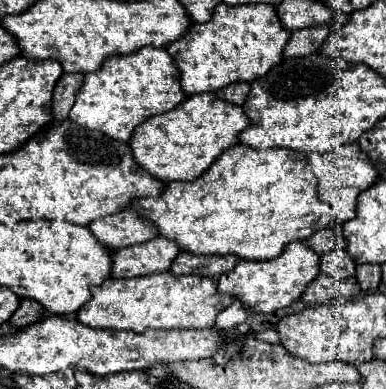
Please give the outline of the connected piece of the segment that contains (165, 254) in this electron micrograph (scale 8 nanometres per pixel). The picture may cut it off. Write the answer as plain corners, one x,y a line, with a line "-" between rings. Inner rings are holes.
151,238
143,244
125,246
111,252
111,278
133,278
167,272
179,248
167,238

